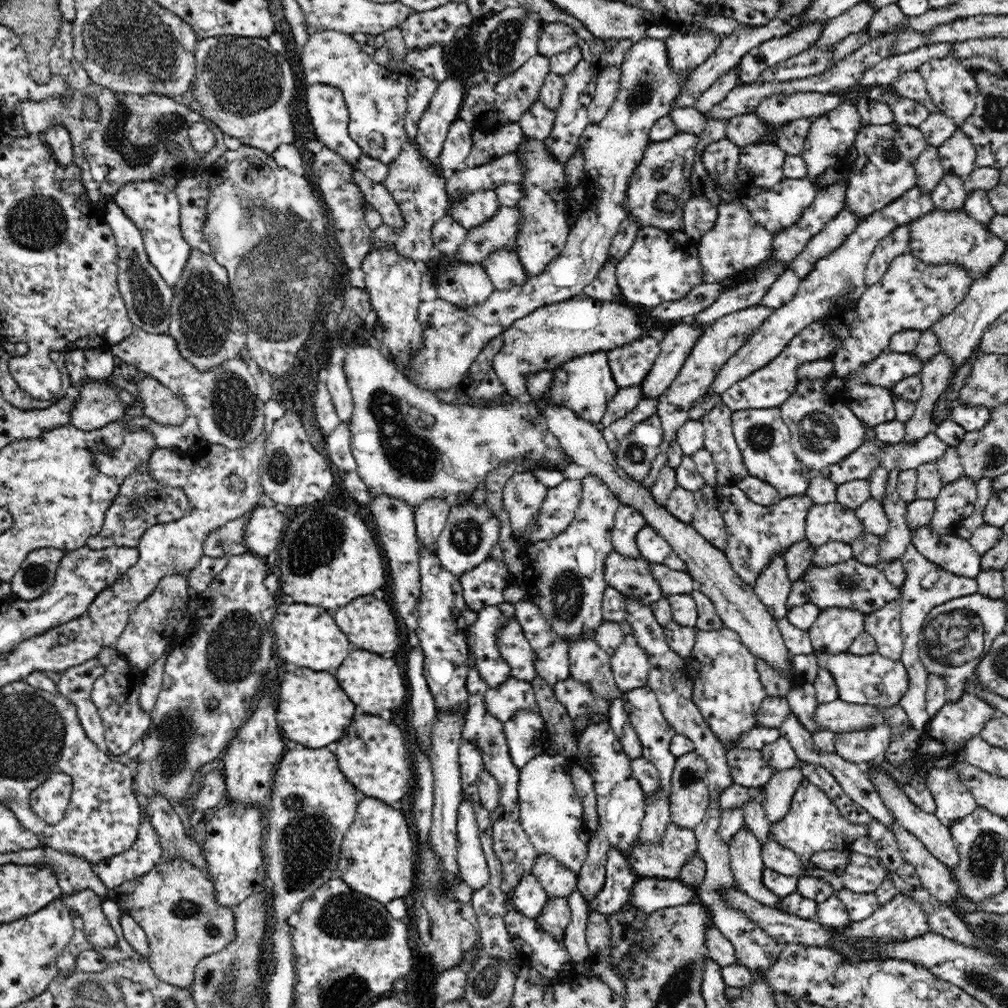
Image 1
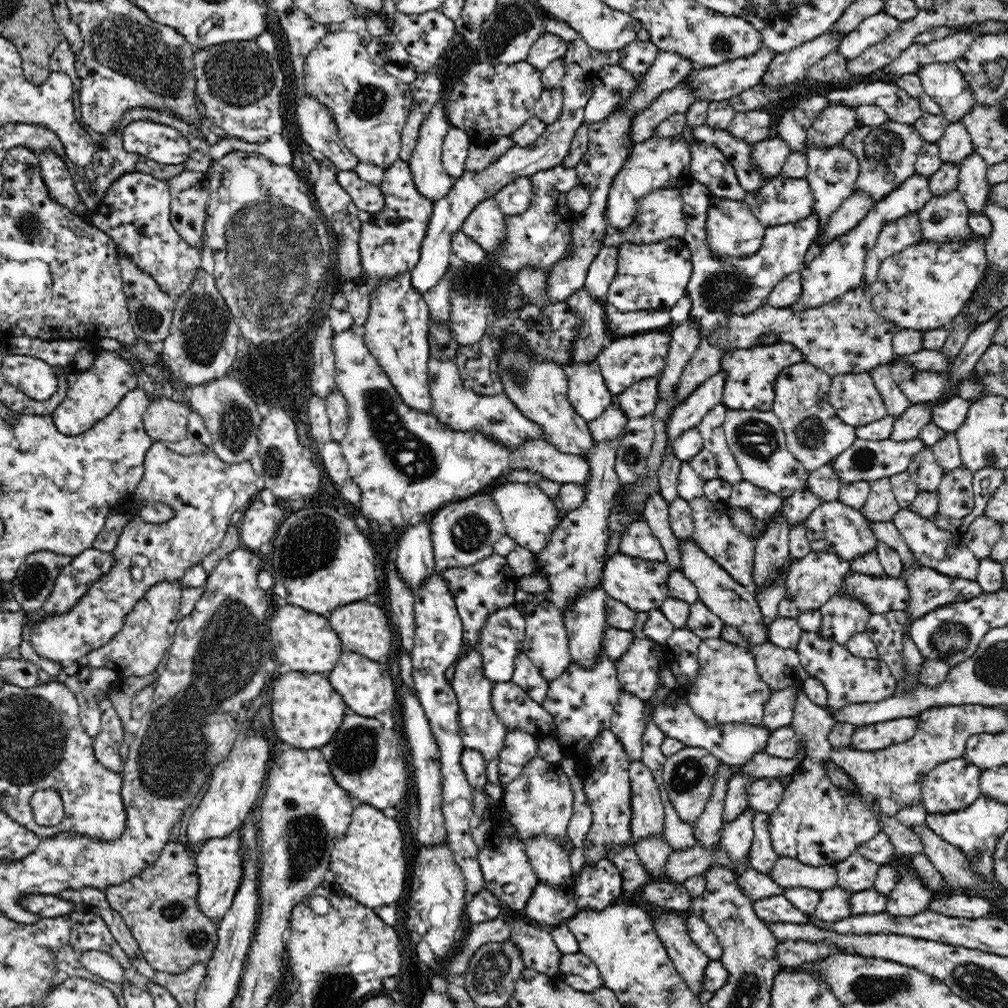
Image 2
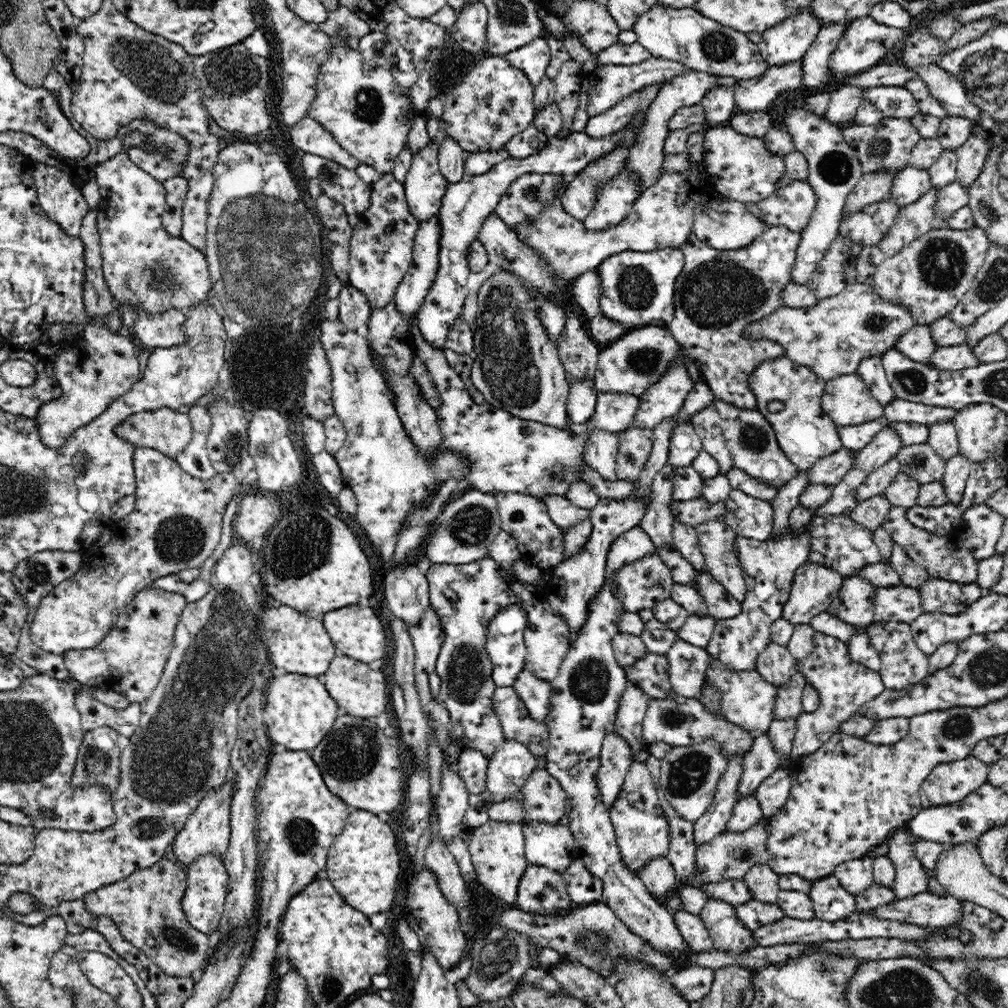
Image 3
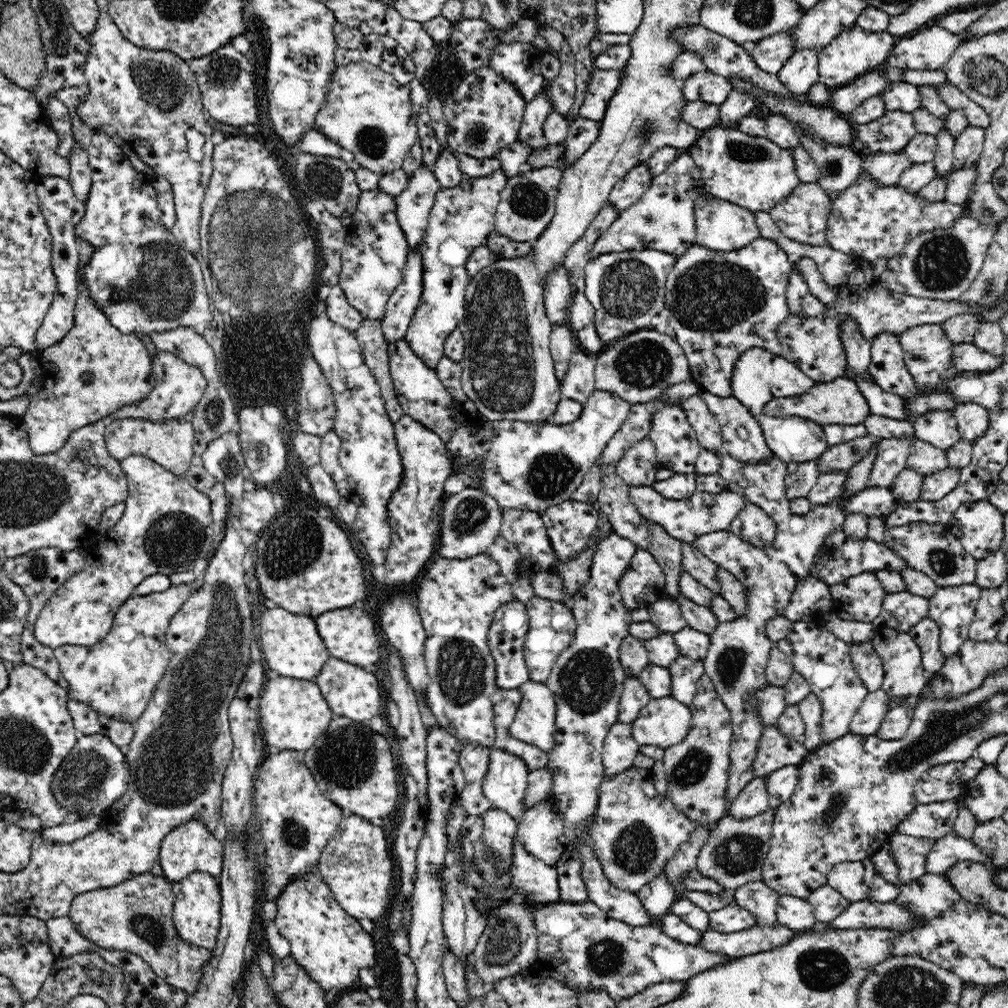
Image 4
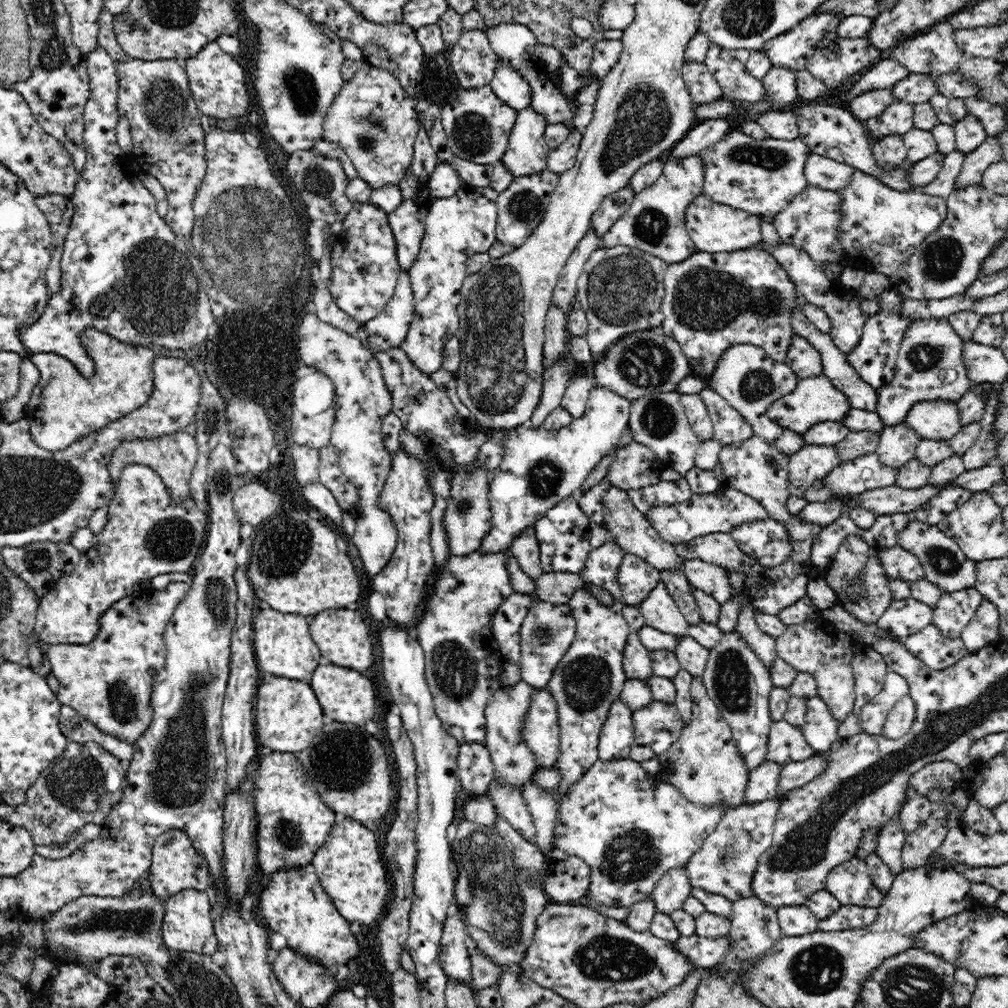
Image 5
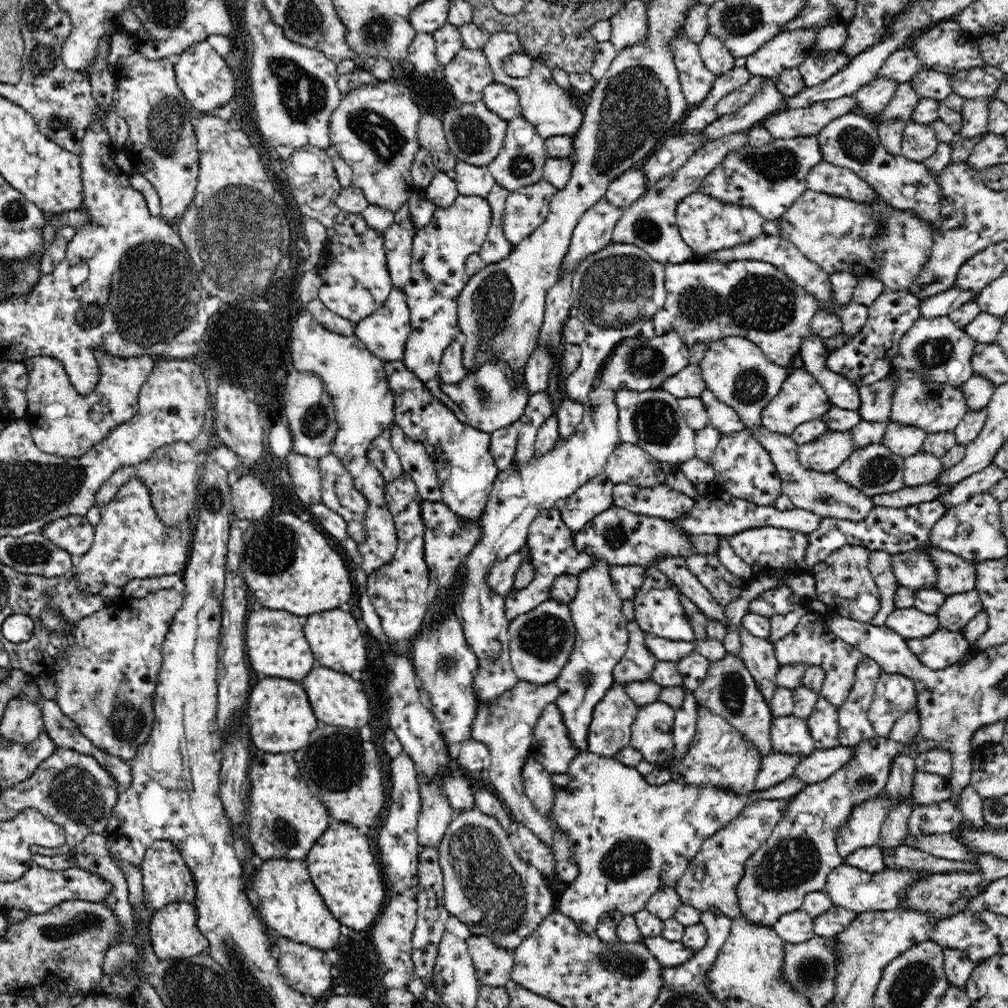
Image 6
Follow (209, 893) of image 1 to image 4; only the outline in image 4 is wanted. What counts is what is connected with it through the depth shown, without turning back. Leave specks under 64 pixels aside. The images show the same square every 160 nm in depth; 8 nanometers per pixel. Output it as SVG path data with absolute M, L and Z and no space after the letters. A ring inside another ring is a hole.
M144 872L122 884L116 884L112 888L100 888L75 896L67 915L74 923L78 933L90 941L95 949L108 948L108 950L127 951L140 956L152 967L156 976L162 977L170 984L170 987L184 991L186 995L190 996L198 989L202 972L213 955L208 948L196 947L178 937L172 916L175 900L176 884L174 882L168 882L163 875L155 876L152 873Z

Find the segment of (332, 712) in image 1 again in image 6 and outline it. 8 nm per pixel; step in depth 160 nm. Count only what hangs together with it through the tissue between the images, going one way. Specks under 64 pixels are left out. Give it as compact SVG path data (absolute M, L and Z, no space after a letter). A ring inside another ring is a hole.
M263 677L252 688L246 708L246 726L254 746L272 754L304 748L304 745L308 744L310 732L314 732L319 727L319 721L314 718L314 712L306 696L302 685L294 680Z

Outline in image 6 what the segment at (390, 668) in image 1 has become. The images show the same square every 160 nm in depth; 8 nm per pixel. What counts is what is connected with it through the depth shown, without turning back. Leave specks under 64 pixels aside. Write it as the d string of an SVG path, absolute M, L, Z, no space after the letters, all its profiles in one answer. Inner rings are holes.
M320 664L313 666L312 670L302 680L305 693L310 698L310 704L320 726L340 726L360 729L370 724L370 706L368 698L362 690L360 681L352 679L350 675L342 672L332 672L330 668L322 668Z

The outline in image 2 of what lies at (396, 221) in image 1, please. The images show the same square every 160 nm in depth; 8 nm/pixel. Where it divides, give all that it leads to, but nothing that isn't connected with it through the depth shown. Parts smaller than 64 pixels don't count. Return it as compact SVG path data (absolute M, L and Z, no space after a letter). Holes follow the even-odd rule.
M339 170L336 173L336 182L350 195L352 202L362 212L377 213L385 203L378 185L362 180L355 170Z

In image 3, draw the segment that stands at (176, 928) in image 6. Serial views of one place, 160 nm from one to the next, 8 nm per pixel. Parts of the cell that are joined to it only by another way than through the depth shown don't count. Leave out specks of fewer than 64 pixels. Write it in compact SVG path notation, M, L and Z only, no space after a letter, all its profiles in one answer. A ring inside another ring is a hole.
M202 854L192 864L188 865L187 887L181 900L182 910L186 915L186 920L194 929L211 935L217 932L224 914L224 904L226 904L229 874L224 866L222 856L213 854Z

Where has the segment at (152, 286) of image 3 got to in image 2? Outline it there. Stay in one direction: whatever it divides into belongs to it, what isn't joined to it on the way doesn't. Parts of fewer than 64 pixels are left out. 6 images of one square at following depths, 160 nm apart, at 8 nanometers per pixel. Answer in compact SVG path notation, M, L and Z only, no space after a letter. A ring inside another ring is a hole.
M136 120L124 127L121 139L126 152L145 153L164 164L180 164L192 154L187 138L165 124ZM125 172L121 174L108 188L103 199L91 214L90 221L96 228L112 238L117 254L125 254L142 272L149 274L158 284L162 292L177 298L190 288L201 267L208 265L207 256L198 248L183 241L183 238L173 228L170 220L171 194L167 181L158 180L144 172Z

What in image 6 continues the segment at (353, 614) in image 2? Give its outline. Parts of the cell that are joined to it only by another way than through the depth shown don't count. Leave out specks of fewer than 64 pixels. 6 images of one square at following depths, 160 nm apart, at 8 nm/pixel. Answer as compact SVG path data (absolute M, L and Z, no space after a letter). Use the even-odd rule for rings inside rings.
M336 608L336 610L326 610L320 614L311 614L307 616L304 632L306 632L306 638L308 638L310 648L314 652L315 660L318 660L322 666L348 675L356 670L364 670L366 666L366 640L364 640L360 626L358 626L358 620L352 616L350 611L346 612Z

